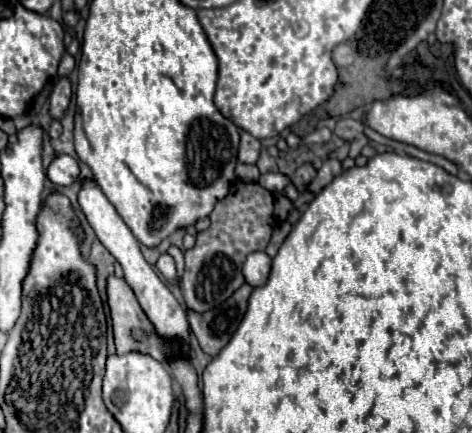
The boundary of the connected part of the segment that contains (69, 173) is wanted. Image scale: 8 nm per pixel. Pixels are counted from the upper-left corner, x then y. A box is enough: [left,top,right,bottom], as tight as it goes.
[46,153,80,187]

